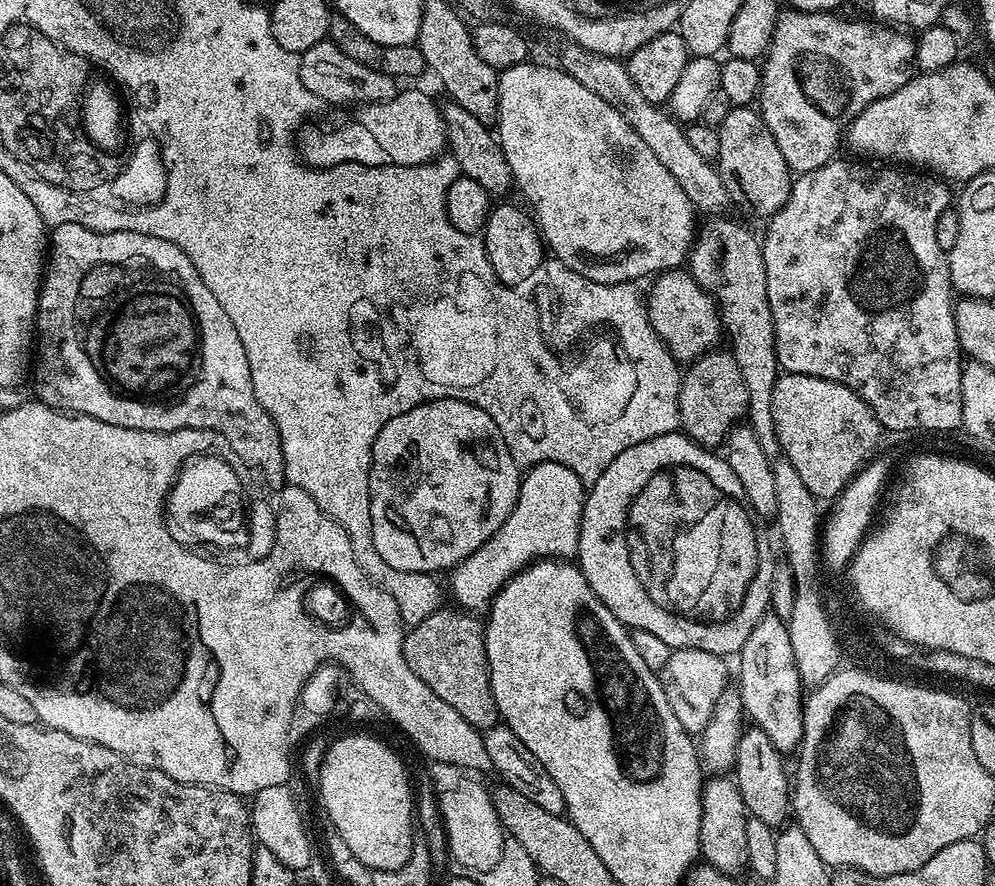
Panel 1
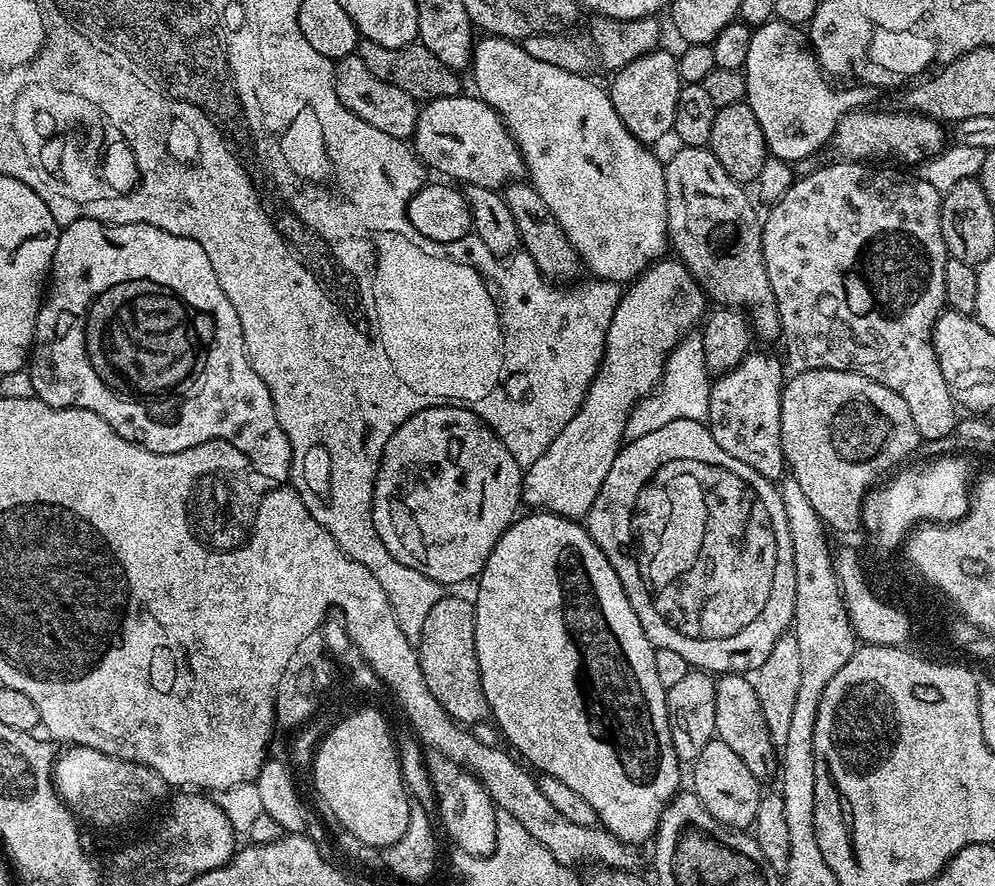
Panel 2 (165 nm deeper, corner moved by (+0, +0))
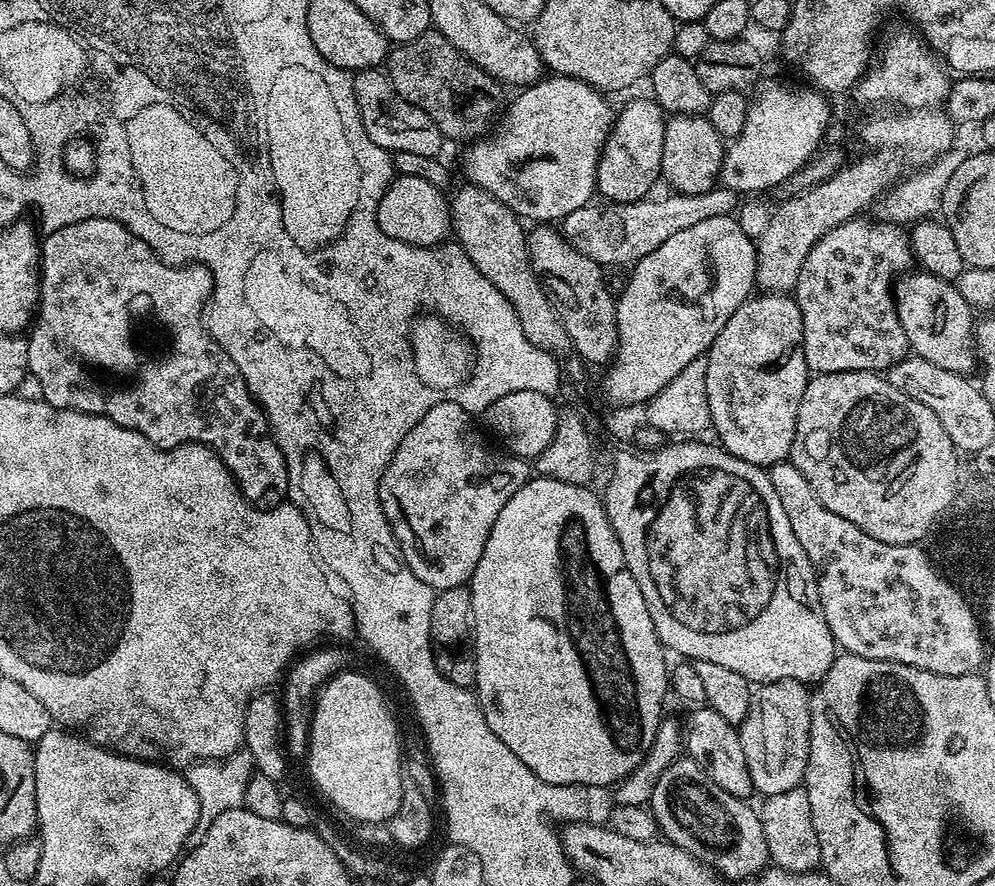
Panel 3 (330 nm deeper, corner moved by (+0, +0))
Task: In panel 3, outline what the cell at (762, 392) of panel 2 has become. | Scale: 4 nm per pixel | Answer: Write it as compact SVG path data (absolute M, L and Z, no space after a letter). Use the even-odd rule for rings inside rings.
M770 292L745 300L738 310L734 310L730 322L718 330L718 338L714 338L706 353L706 398L712 419L710 428L713 433L716 431L715 439L719 447L734 454L734 458L742 458L742 462L756 464L765 470L774 464L785 463L792 454L798 406L809 379L802 310L795 299L788 294Z

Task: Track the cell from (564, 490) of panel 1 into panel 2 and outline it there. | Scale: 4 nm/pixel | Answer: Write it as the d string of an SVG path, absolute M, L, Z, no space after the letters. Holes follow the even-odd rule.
M661 258L637 276L623 289L618 306L614 310L614 318L610 318L610 326L606 330L604 356L600 359L600 369L588 387L582 406L566 422L562 434L546 446L546 454L538 458L523 473L524 490L522 500L529 509L556 512L559 516L569 516L571 520L583 521L594 506L594 498L602 490L602 482L606 482L606 474L610 474L610 466L614 466L614 458L625 443L624 427L628 415L632 413L638 401L651 396L660 384L664 373L664 364L668 355L675 350L676 344L683 336L689 335L692 328L701 323L706 316L706 297L704 289L690 274L687 266L678 258Z

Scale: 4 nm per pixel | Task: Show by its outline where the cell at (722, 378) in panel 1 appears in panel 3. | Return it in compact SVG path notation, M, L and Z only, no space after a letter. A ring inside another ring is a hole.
M903 23L894 25L884 41L881 44L879 41L874 63L854 89L858 103L893 108L896 112L884 112L865 122L860 136L866 143L876 144L873 152L853 164L845 163L826 182L789 200L780 200L771 209L769 225L756 240L756 288L761 293L791 293L798 282L802 262L806 262L806 254L814 250L822 234L842 226L842 222L857 219L863 208L870 207L875 200L877 203L905 174L924 168L954 147L954 121L945 108L949 69L919 31L911 23Z

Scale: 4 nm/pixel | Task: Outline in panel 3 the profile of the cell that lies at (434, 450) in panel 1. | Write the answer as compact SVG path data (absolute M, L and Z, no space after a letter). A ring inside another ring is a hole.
M449 400L424 409L422 418L414 430L402 438L382 474L380 501L386 522L390 522L410 570L433 590L463 588L471 581L478 558L482 558L482 550L486 550L490 530L494 530L498 514L502 514L502 506L530 479L529 461L503 451L495 452L472 420L475 420L473 413Z

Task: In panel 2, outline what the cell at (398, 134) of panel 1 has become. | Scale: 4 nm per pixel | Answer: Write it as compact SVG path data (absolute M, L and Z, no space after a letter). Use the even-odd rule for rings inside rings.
M472 94L427 101L420 109L410 144L433 173L441 172L444 175L441 177L460 180L456 182L464 184L499 189L521 179L526 172L520 148L508 133L503 118L485 100Z

